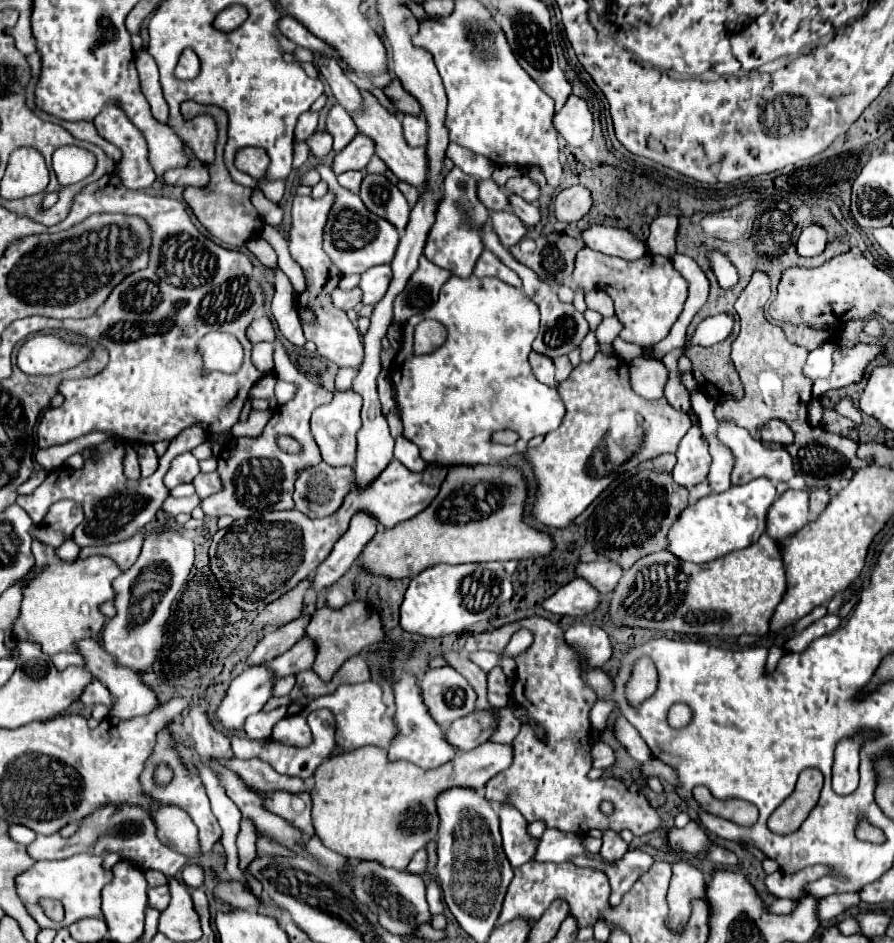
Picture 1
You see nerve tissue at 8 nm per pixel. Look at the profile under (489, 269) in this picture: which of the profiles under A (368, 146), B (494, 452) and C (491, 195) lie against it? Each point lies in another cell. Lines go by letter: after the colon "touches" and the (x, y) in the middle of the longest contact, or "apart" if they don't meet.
A: apart
B: touches (497, 278)
C: apart

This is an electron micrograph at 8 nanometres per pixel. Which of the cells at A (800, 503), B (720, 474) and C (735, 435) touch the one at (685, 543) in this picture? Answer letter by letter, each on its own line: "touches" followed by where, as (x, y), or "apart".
A: touches (769, 511)
B: touches (722, 491)
C: touches (754, 479)

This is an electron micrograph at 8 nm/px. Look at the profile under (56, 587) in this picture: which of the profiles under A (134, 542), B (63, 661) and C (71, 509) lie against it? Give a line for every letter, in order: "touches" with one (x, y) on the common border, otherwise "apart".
A: touches (103, 555)
B: touches (63, 651)
C: touches (43, 542)

